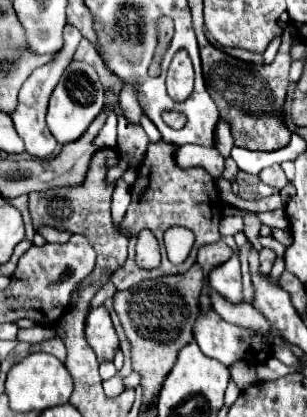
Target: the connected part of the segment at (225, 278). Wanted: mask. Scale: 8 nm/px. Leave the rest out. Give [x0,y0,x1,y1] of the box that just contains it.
[209,253,241,303]

